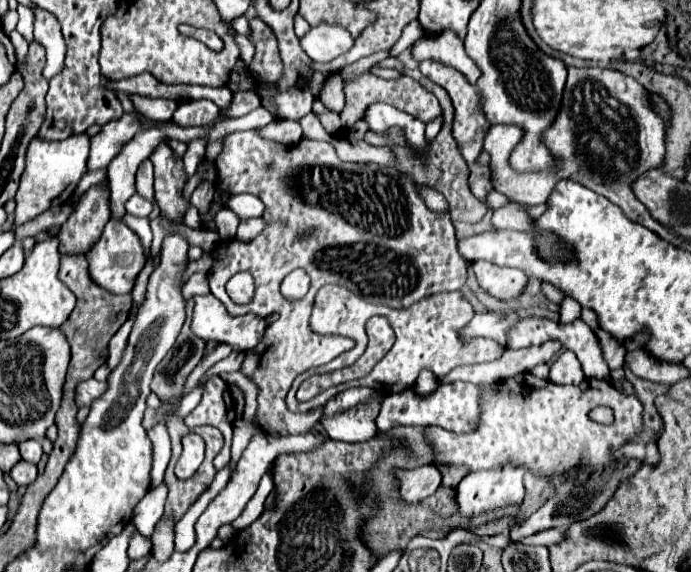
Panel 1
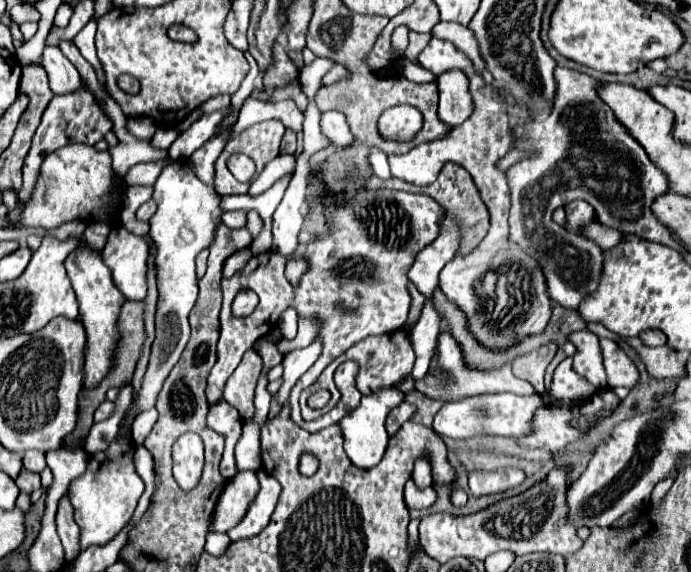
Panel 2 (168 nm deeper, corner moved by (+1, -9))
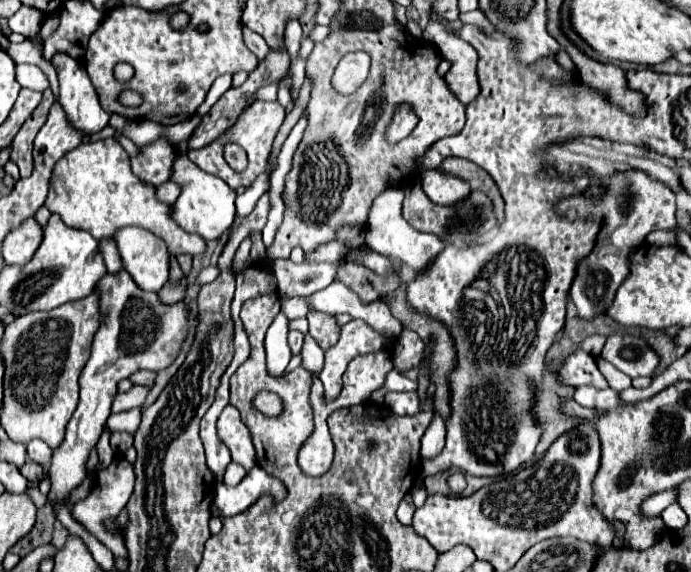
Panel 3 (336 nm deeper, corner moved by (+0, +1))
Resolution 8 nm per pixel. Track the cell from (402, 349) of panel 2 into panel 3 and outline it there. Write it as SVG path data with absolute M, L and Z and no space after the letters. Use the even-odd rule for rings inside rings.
M352 320L346 326L342 326L340 340L326 352L326 364L324 370L320 372L326 398L332 400L339 395L343 383L342 376L352 358L382 348L388 350L390 346L392 340L386 340L378 332L374 332L364 320Z

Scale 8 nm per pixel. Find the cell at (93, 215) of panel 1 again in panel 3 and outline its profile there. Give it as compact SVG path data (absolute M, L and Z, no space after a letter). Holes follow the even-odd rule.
M122 270L120 274L106 274L96 288L102 296L102 324L94 336L92 354L80 376L80 402L74 416L68 422L66 438L60 448L54 450L50 466L52 488L48 492L48 502L68 504L68 496L76 490L88 476L86 462L90 450L96 446L108 416L112 414L112 400L116 396L116 386L120 380L130 378L138 370L160 372L166 370L176 356L184 340L190 334L190 308L184 302L164 304L158 294L142 292L130 280L130 274Z

